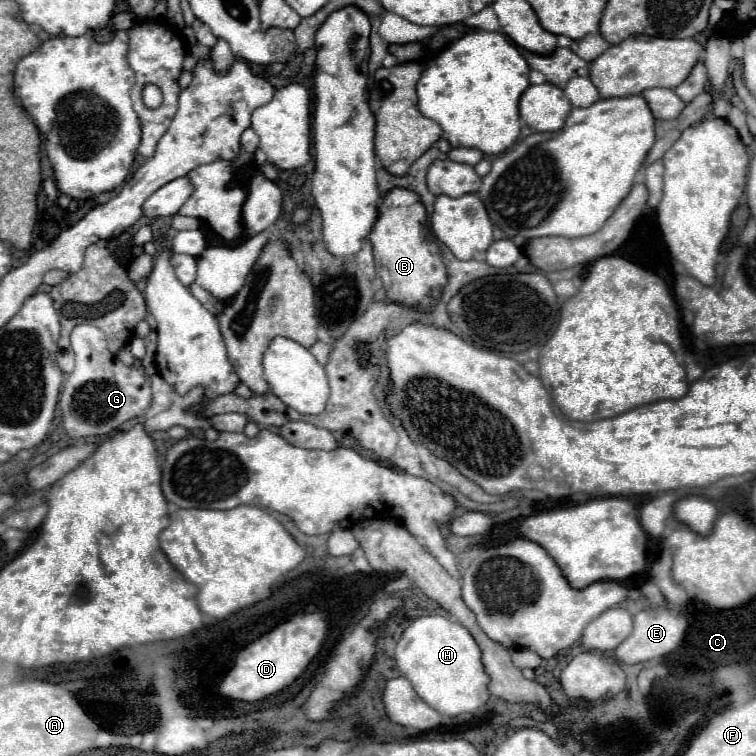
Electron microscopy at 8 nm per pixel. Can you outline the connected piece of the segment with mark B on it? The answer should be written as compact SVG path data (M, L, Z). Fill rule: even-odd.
M389 190L389 194L383 196L383 202L379 206L377 222L375 222L373 230L369 232L377 276L381 278L389 300L401 302L403 306L431 308L439 300L441 288L447 282L447 272L445 272L445 266L443 266L443 260L441 260L441 250L429 248L425 224L427 224L427 210L425 210L421 198L417 198L417 194L413 194L413 190Z

